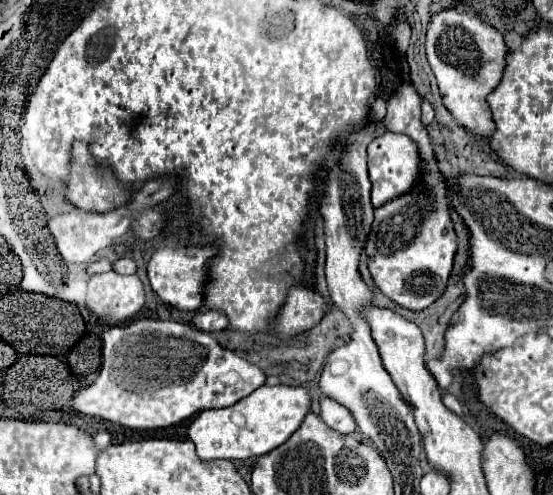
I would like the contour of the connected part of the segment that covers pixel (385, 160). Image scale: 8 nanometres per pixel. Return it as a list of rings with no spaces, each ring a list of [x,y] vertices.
[[[385,131],[381,137],[371,141],[367,153],[369,153],[369,179],[373,183],[373,189],[371,189],[371,205],[373,207],[381,207],[391,199],[409,193],[423,175],[419,147],[407,135]]]

